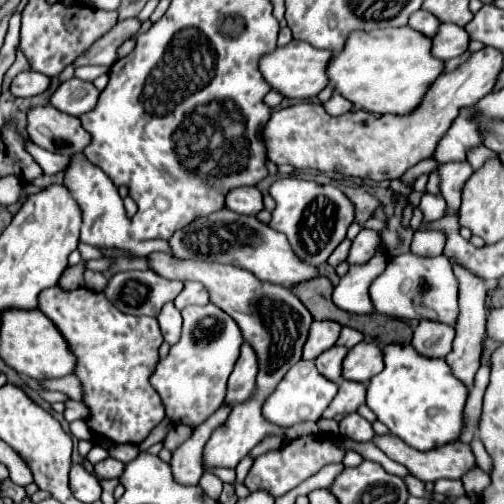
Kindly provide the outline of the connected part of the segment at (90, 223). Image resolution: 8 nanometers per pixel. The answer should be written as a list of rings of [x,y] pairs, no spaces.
[[[79,152],[77,156],[71,156],[69,166],[65,168],[65,180],[63,184],[67,186],[67,190],[73,194],[75,202],[79,204],[81,212],[83,212],[83,226],[81,226],[81,242],[91,244],[91,246],[105,246],[105,248],[123,248],[129,250],[137,256],[147,256],[151,252],[167,252],[173,254],[169,244],[163,240],[151,240],[151,242],[137,242],[129,236],[129,216],[125,214],[123,208],[123,200],[117,194],[117,186],[109,180],[109,176],[105,176],[105,172],[101,172],[101,168],[97,168],[95,164],[89,164],[89,160],[85,160],[83,152]]]

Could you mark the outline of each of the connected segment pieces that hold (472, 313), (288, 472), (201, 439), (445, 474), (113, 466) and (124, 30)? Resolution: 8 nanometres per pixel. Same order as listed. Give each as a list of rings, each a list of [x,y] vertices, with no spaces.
[[[453,264],[453,272],[459,280],[459,320],[455,326],[455,340],[453,340],[453,350],[445,358],[445,362],[451,366],[453,374],[467,384],[467,388],[473,386],[473,376],[479,368],[479,356],[481,356],[481,340],[485,334],[485,294],[487,294],[487,284],[477,278],[475,274],[467,272],[459,264]]]
[[[299,436],[295,440],[291,440],[289,444],[285,444],[283,448],[271,450],[259,458],[255,458],[247,478],[245,478],[245,486],[249,490],[269,490],[273,496],[283,496],[285,492],[293,490],[295,486],[299,486],[303,480],[307,480],[309,476],[317,474],[325,464],[335,464],[335,462],[343,462],[345,456],[345,448],[339,448],[339,442],[335,438],[327,438],[327,436]]]
[[[221,406],[207,422],[199,424],[193,432],[193,436],[183,442],[175,452],[173,452],[173,458],[171,458],[171,466],[173,466],[173,474],[175,474],[175,480],[181,482],[181,484],[197,484],[199,478],[203,475],[202,456],[203,448],[211,436],[211,432],[223,424],[229,416],[229,410],[231,406]]]
[[[375,436],[373,442],[395,462],[403,464],[413,476],[417,476],[419,480],[423,482],[437,482],[441,478],[449,478],[449,480],[461,480],[469,470],[477,468],[477,462],[475,462],[475,454],[471,450],[469,444],[465,442],[455,442],[455,444],[445,444],[441,448],[433,448],[429,452],[421,452],[421,450],[415,450],[411,448],[409,444],[405,444],[403,440],[399,440],[397,436]]]
[[[105,458],[105,460],[97,462],[93,468],[95,468],[97,478],[119,478],[123,474],[125,464],[115,458]]]
[[[129,18],[125,22],[121,22],[119,26],[115,26],[105,38],[99,38],[81,58],[75,60],[75,66],[83,66],[83,64],[95,64],[95,66],[111,66],[117,60],[117,46],[127,38],[137,34],[137,30],[141,28],[141,20],[139,18]]]

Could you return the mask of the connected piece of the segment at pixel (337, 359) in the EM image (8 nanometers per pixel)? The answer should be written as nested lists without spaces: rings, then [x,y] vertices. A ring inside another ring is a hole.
[[[333,346],[333,348],[325,350],[325,352],[315,360],[317,370],[319,370],[325,378],[329,378],[329,380],[333,380],[333,382],[341,382],[341,380],[343,380],[343,378],[341,378],[341,362],[345,360],[347,352],[349,352],[349,350],[347,350],[345,346]]]

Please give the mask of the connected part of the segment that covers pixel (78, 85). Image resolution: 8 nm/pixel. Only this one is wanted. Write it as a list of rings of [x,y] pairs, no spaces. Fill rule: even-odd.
[[[71,78],[55,90],[55,94],[51,96],[51,104],[71,116],[81,116],[97,106],[99,94],[101,92],[91,82]]]

